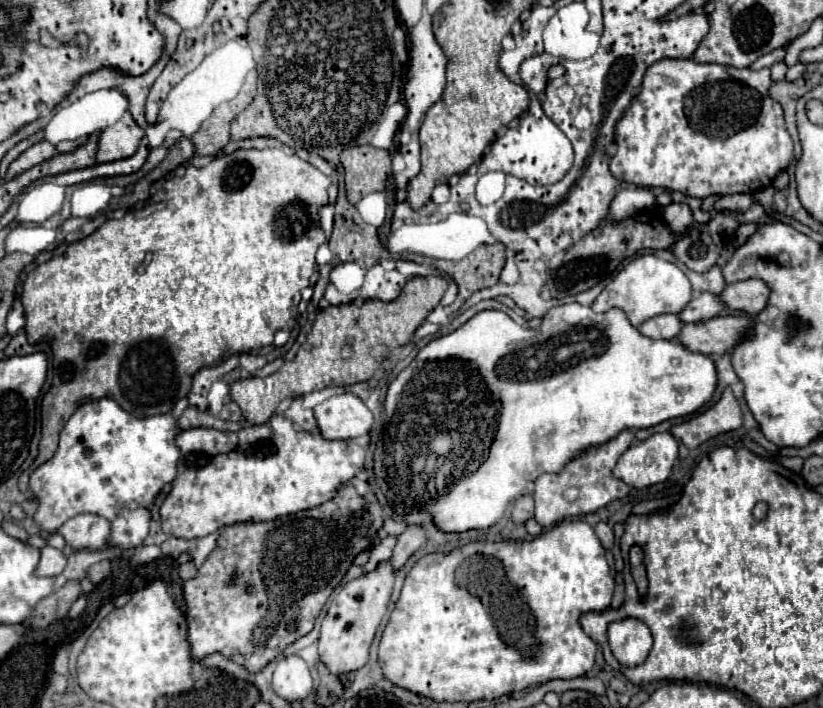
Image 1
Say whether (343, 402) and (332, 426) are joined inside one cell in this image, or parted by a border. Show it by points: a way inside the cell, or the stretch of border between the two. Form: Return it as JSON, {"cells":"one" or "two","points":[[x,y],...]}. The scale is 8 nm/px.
{"cells":"one","points":[[335,413]]}

